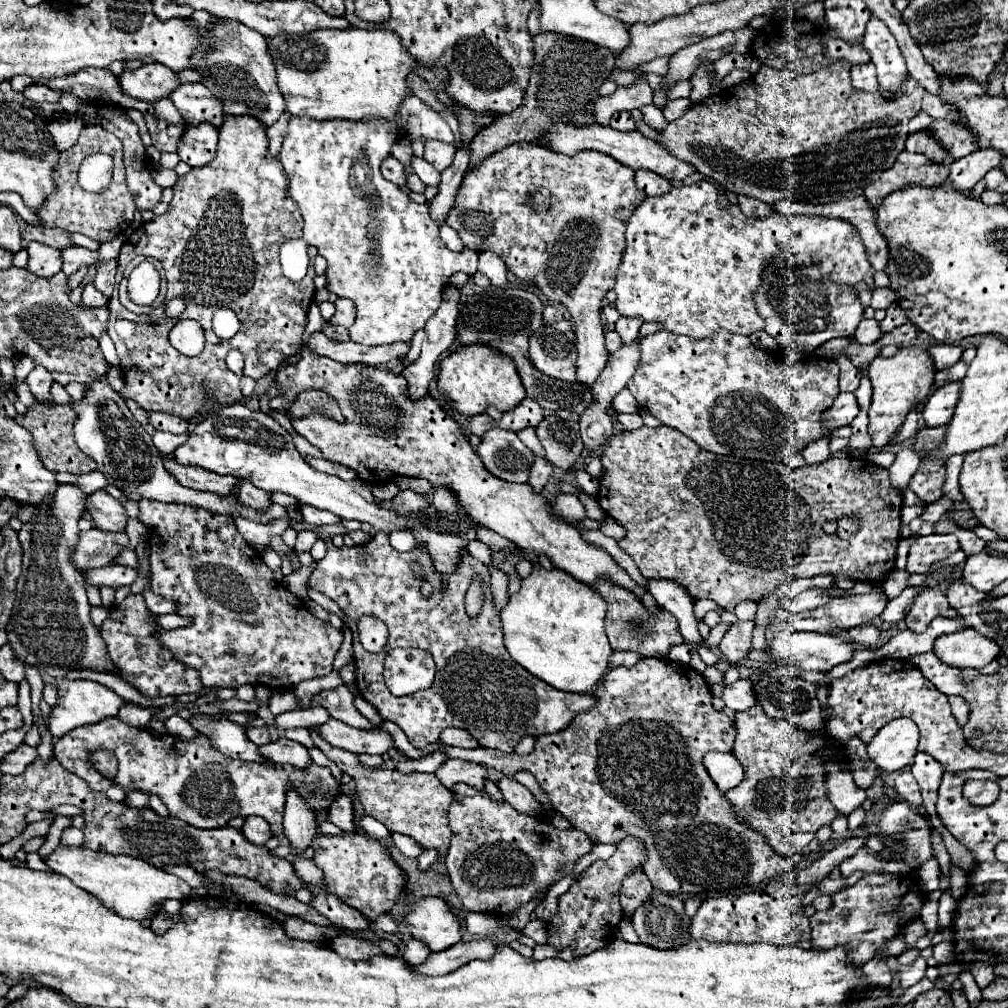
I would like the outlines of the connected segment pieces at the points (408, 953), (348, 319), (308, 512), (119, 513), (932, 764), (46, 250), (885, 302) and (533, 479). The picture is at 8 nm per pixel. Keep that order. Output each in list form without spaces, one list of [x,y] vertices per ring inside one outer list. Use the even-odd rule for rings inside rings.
[[[409,939],[409,943],[405,945],[401,957],[407,965],[419,965],[423,963],[427,957],[431,955],[429,947],[425,947],[425,943],[421,943],[419,939]]]
[[[337,299],[335,303],[335,315],[331,317],[333,325],[343,325],[343,327],[351,327],[355,319],[355,311],[353,311],[353,303],[349,303],[347,299]]]
[[[301,505],[301,513],[303,513],[303,519],[311,525],[333,525],[333,523],[341,523],[341,519],[329,511],[323,511],[323,509],[315,509],[311,505]]]
[[[103,489],[87,497],[87,513],[101,531],[125,531],[127,515],[123,505]]]
[[[917,753],[915,759],[913,759],[911,773],[913,773],[915,781],[919,783],[919,789],[921,789],[921,795],[923,795],[925,811],[927,811],[927,815],[935,821],[935,819],[937,819],[937,811],[935,811],[937,789],[939,789],[939,785],[941,785],[943,767],[941,767],[941,763],[937,763],[931,755]]]
[[[31,241],[27,251],[29,251],[29,265],[27,265],[27,269],[31,273],[35,273],[37,277],[53,277],[55,273],[61,271],[63,257],[61,257],[59,249],[53,249],[53,247],[41,245],[37,241]]]
[[[873,289],[873,301],[871,307],[873,309],[887,309],[889,305],[895,303],[895,293],[891,289]]]
[[[535,459],[533,467],[531,467],[531,471],[529,471],[529,479],[527,479],[529,487],[533,487],[535,493],[541,493],[541,491],[543,491],[543,487],[545,487],[547,481],[549,481],[551,469],[553,469],[553,465],[549,465],[547,459]]]

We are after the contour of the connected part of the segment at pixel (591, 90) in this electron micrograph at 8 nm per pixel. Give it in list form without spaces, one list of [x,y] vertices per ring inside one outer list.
[[[541,31],[533,35],[535,43],[535,65],[531,69],[529,87],[525,91],[523,103],[509,115],[501,115],[495,123],[485,127],[479,135],[475,135],[473,143],[469,145],[471,159],[467,171],[473,171],[485,157],[501,151],[519,141],[533,143],[541,131],[549,131],[553,123],[577,123],[589,125],[595,123],[593,119],[593,101],[599,97],[599,85],[609,79],[611,69],[615,67],[615,55],[589,41],[579,41],[569,35]]]

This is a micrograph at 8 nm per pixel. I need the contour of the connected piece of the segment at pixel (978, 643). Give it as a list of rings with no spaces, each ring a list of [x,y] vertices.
[[[963,629],[951,635],[941,635],[935,641],[935,653],[941,661],[953,667],[981,669],[1001,655],[1001,647],[975,629]]]

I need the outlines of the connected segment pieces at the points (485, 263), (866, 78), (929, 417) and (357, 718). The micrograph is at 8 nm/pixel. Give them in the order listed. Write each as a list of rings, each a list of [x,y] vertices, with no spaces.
[[[479,253],[479,271],[485,273],[495,287],[503,287],[507,283],[507,267],[493,253]]]
[[[873,63],[851,67],[851,81],[853,81],[853,87],[861,89],[861,91],[877,91],[879,89],[879,81],[877,81]]]
[[[961,381],[949,383],[949,385],[939,387],[939,389],[935,389],[935,391],[937,391],[937,393],[933,393],[933,395],[927,399],[927,403],[925,403],[923,411],[921,411],[923,423],[929,425],[929,427],[943,425],[943,423],[947,425],[947,423],[949,423],[949,419],[951,419],[953,413],[955,413],[955,405],[957,405],[957,401],[959,401]]]
[[[343,685],[339,689],[333,689],[333,691],[321,691],[317,695],[313,695],[309,707],[325,707],[333,719],[339,719],[347,725],[353,725],[353,727],[359,727],[359,729],[369,729],[373,727],[359,711],[355,711],[355,705],[353,705],[353,699],[355,695]]]

